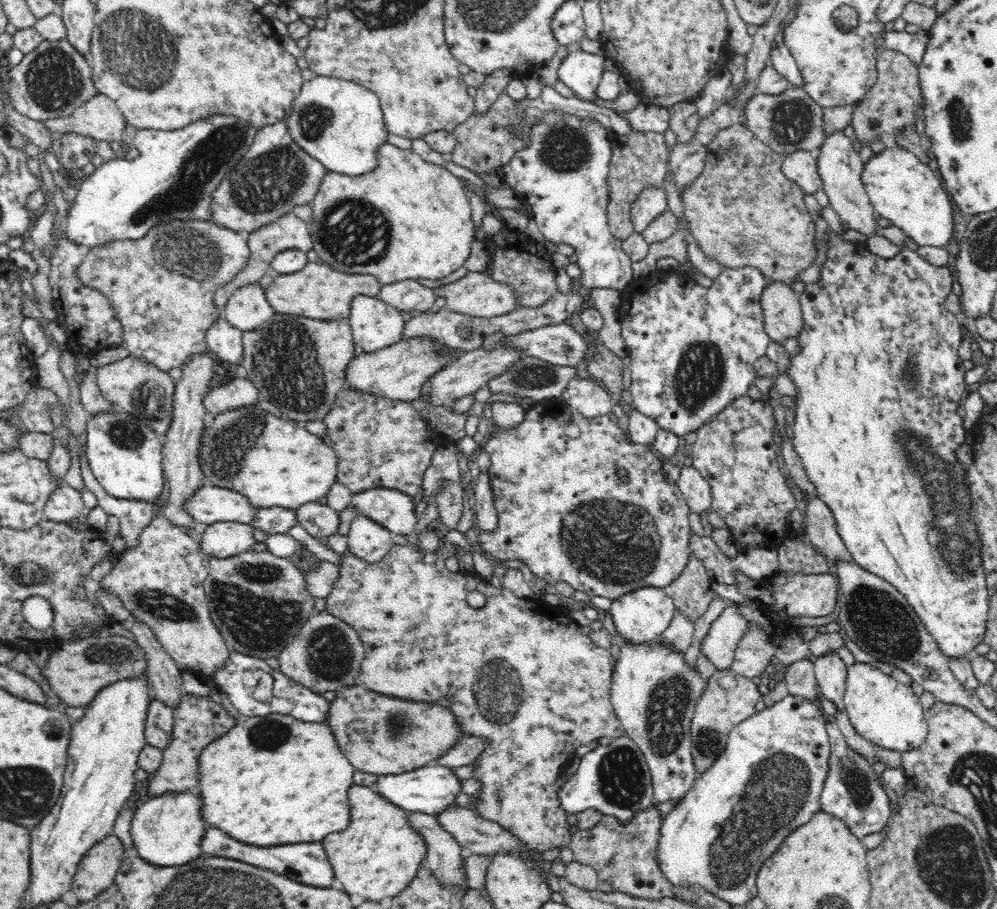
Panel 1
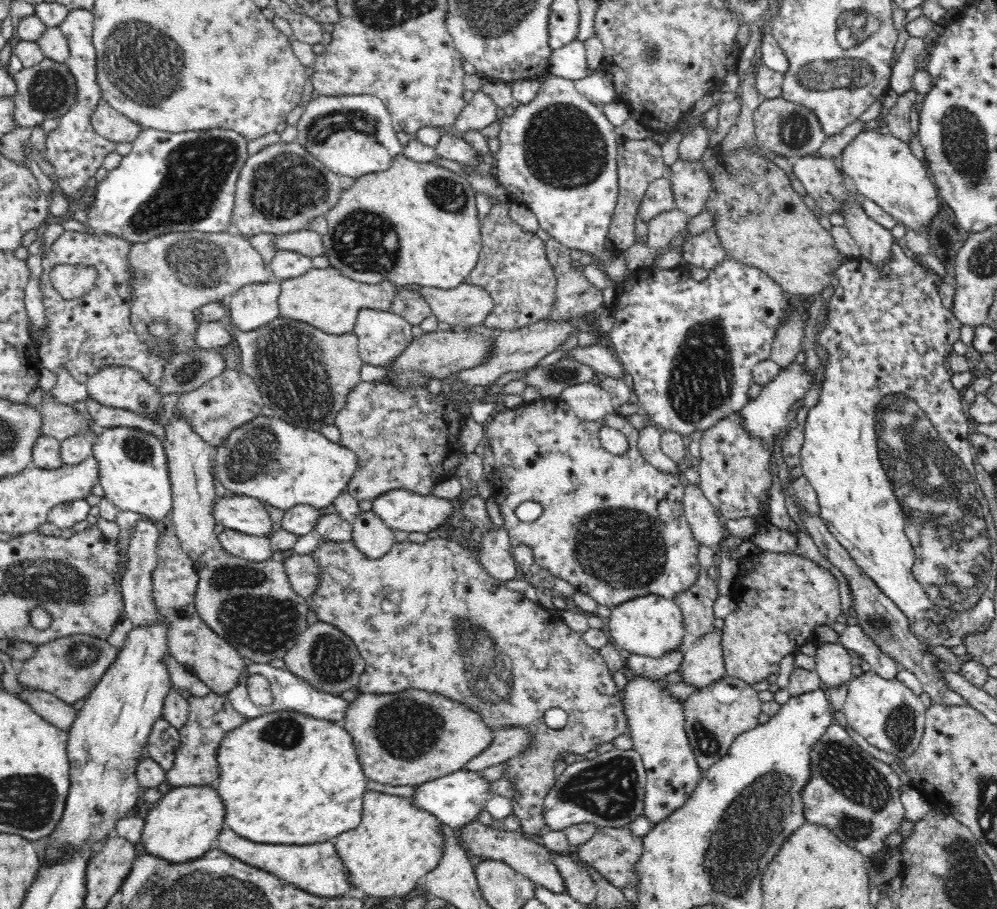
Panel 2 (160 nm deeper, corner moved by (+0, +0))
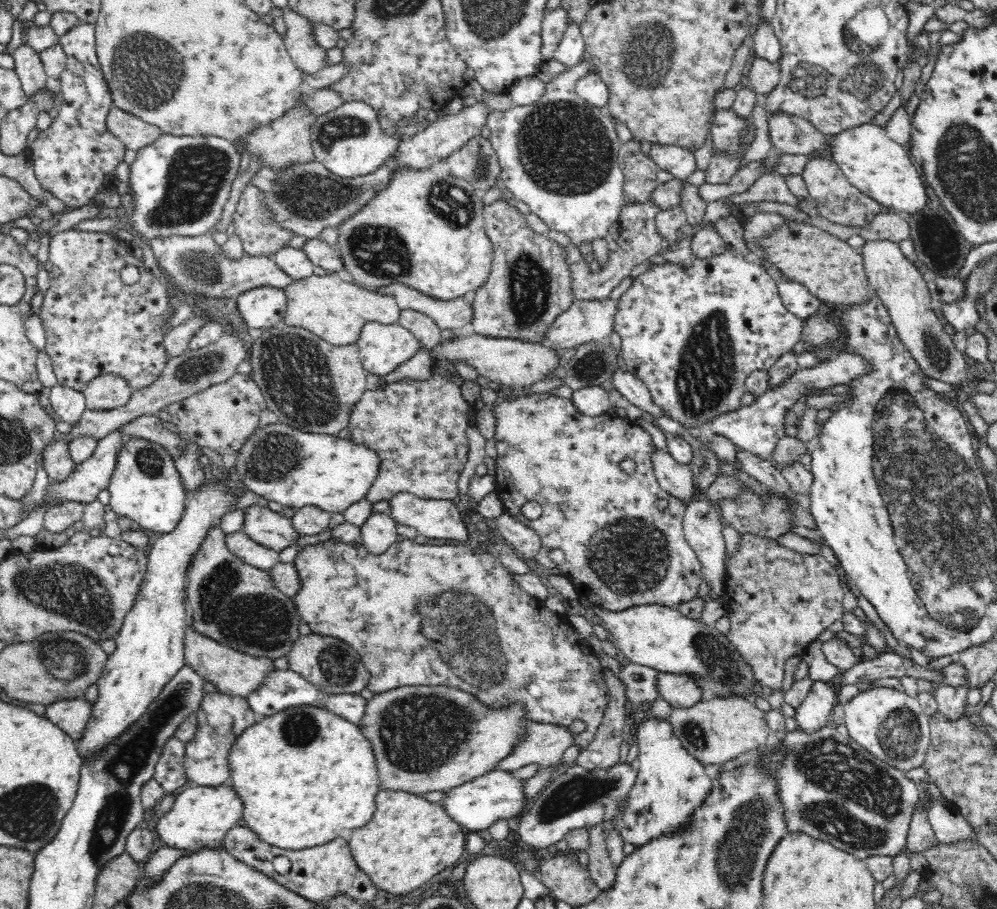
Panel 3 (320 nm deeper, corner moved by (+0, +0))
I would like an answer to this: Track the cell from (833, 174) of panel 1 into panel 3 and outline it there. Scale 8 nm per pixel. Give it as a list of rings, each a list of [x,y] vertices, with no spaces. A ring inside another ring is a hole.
[[[888,240],[867,241],[860,252],[873,294],[888,309],[896,334],[920,370],[924,371],[924,376],[950,386],[969,386],[964,353],[956,349],[952,341],[954,332],[949,332],[945,328],[946,321],[939,318],[934,307],[937,303],[931,297],[923,273],[914,264],[913,258],[904,257],[899,244]]]

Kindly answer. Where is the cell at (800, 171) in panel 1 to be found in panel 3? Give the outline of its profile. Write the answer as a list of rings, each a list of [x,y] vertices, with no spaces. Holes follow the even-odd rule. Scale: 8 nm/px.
[[[822,157],[810,158],[801,175],[808,187],[809,196],[816,201],[821,216],[830,222],[863,227],[882,212],[882,205],[852,186],[834,161]]]

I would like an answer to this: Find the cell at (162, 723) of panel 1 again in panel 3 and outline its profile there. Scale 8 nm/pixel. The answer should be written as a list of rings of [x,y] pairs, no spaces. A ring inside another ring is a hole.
[[[175,736],[164,745],[153,778],[167,794],[177,794],[190,786],[184,768],[186,743]]]

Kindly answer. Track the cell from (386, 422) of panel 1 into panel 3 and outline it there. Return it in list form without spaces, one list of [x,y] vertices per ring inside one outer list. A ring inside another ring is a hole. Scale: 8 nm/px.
[[[435,365],[426,380],[404,378],[392,383],[387,382],[377,390],[366,389],[351,410],[347,426],[353,442],[375,450],[381,458],[379,473],[365,499],[376,503],[392,500],[398,493],[409,492],[428,500],[455,500],[460,494],[458,476],[466,464],[469,452],[466,430],[476,426],[475,416],[476,410],[464,398],[460,385],[441,375],[436,371]]]

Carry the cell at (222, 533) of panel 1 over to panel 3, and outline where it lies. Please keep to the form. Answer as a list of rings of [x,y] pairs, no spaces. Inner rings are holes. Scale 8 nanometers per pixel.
[[[243,530],[225,536],[227,548],[245,564],[268,571],[279,564],[279,553],[257,544]]]

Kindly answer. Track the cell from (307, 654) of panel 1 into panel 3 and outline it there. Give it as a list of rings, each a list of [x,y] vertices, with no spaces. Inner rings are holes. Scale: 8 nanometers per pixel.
[[[311,633],[301,636],[293,644],[288,654],[289,668],[297,672],[307,682],[327,694],[354,694],[360,695],[368,688],[372,674],[362,664],[360,655],[352,646],[344,641]]]

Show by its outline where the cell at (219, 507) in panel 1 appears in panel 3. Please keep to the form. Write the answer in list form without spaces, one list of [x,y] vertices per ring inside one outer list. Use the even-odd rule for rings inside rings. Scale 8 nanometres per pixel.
[[[258,505],[247,508],[243,531],[257,544],[278,553],[286,548],[298,548],[294,544],[303,536],[294,528],[292,519],[282,512]]]

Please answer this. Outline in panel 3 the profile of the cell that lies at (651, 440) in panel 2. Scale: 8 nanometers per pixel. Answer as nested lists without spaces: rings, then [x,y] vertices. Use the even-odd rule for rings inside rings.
[[[660,450],[653,454],[652,462],[658,484],[670,497],[682,501],[686,506],[702,497],[690,465],[680,464],[668,451]]]

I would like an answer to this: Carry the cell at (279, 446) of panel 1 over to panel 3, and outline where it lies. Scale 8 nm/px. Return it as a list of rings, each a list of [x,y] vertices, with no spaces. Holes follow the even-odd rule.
[[[278,421],[256,430],[236,457],[231,477],[240,480],[248,490],[294,510],[320,507],[330,514],[343,514],[348,507],[365,499],[381,465],[375,450],[351,439],[302,432]]]

